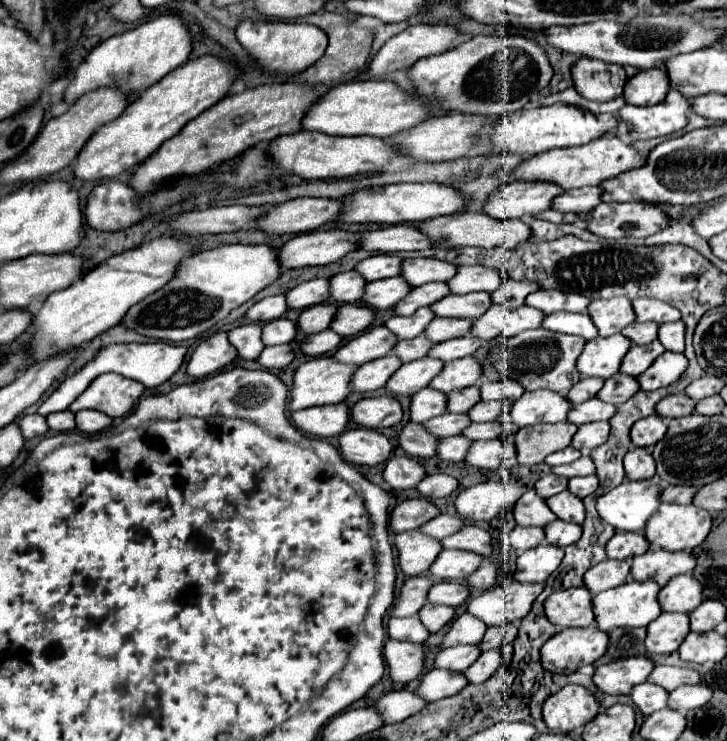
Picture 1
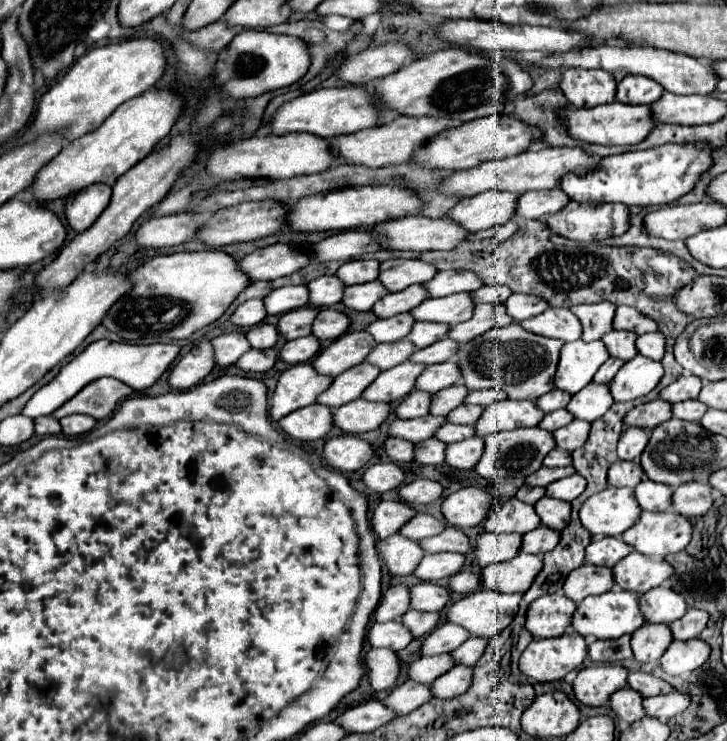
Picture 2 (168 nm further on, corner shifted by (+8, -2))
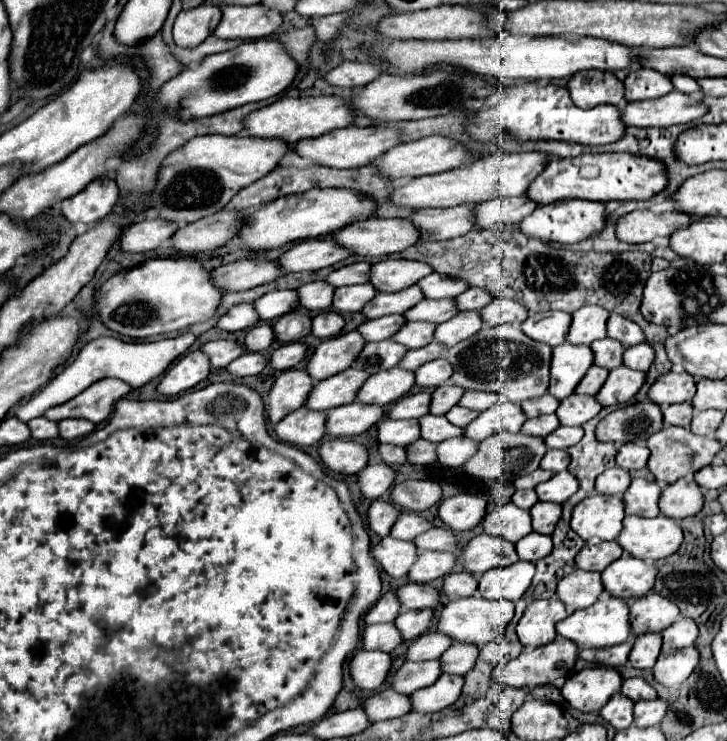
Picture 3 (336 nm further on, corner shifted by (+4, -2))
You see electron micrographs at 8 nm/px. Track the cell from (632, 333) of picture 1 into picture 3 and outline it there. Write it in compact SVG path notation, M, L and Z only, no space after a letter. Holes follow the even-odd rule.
M600 339L590 343L592 355L594 355L594 365L604 367L604 369L614 369L622 365L622 351L624 347L620 343L614 343L614 339Z

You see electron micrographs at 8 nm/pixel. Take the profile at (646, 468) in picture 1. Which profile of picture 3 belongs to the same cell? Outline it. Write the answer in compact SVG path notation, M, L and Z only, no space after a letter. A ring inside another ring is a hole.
M620 467L608 469L596 477L596 491L602 495L622 495L630 485L630 473L622 471Z

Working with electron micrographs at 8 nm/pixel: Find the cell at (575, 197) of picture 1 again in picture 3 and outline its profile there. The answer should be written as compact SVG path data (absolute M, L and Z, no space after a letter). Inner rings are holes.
M526 197L486 201L486 203L480 203L480 205L474 207L476 227L486 229L486 227L492 227L496 223L500 223L500 225L518 225L536 207L538 207L538 203L534 203Z

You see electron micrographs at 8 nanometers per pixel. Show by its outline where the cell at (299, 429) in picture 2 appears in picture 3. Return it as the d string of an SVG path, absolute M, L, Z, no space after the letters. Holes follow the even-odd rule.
M300 407L282 419L274 427L274 433L280 441L292 445L314 445L326 433L326 415L322 411L310 411L308 407Z

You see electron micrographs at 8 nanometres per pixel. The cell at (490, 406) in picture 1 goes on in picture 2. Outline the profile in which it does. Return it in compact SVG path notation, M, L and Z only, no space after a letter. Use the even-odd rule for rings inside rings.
M460 405L456 407L446 419L450 423L458 423L458 425L476 425L476 421L480 419L480 415L484 413L484 407L480 405Z

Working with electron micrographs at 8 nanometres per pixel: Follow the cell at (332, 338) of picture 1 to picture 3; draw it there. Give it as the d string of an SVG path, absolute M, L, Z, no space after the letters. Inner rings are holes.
M286 343L282 347L278 347L272 357L270 357L270 365L276 371L286 371L296 367L302 359L306 357L306 347L302 343Z

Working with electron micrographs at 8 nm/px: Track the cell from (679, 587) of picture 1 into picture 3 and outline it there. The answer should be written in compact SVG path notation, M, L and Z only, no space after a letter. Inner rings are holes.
M648 593L630 605L630 635L660 633L680 617L674 601L662 595Z

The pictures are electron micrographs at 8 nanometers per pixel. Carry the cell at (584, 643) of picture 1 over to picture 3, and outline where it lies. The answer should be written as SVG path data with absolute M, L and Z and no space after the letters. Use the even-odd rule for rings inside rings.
M556 639L544 647L538 649L526 649L522 651L516 659L508 661L506 665L496 665L492 671L494 681L502 683L502 685L510 685L510 687L520 687L520 689L532 689L536 685L546 685L552 683L558 677L566 677L572 667L576 663L576 647L574 643L566 643L566 639Z

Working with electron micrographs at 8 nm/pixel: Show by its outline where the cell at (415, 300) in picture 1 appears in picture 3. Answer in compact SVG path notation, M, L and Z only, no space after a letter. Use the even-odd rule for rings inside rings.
M412 285L398 293L378 293L370 303L366 303L362 313L366 319L376 319L376 317L392 315L392 313L404 313L406 309L414 307L422 297L424 295L418 285Z

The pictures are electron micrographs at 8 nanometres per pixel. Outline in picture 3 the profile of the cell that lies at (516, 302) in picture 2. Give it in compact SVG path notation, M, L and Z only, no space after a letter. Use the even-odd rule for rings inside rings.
M496 297L486 307L480 309L480 315L482 315L484 325L488 325L488 327L504 325L504 323L520 325L528 317L528 311L522 307L522 303L514 303L512 299L498 299Z

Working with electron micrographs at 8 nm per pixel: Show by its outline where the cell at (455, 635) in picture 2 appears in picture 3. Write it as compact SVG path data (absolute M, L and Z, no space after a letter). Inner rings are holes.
M430 631L414 639L414 643L406 651L406 661L438 659L450 645L452 645L452 639L446 639L446 635L438 635L436 631Z

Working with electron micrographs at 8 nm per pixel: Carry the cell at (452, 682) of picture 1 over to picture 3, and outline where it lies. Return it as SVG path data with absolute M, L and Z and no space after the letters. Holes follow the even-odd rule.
M384 689L374 693L362 703L364 713L368 715L370 721L386 721L386 719L396 719L400 715L410 713L410 697L398 695L394 689Z

